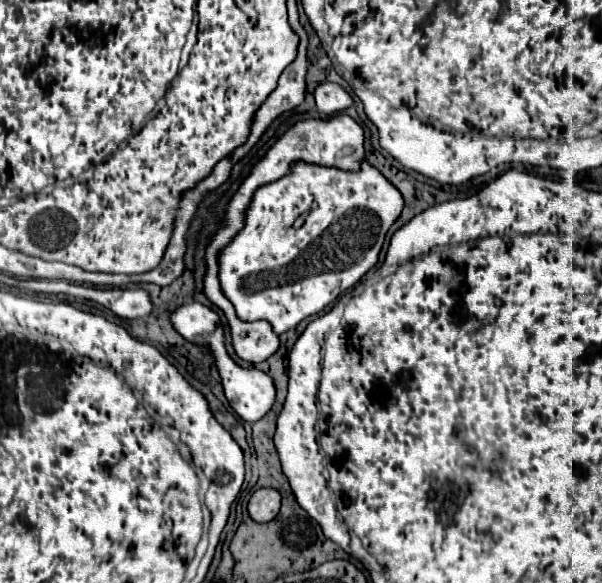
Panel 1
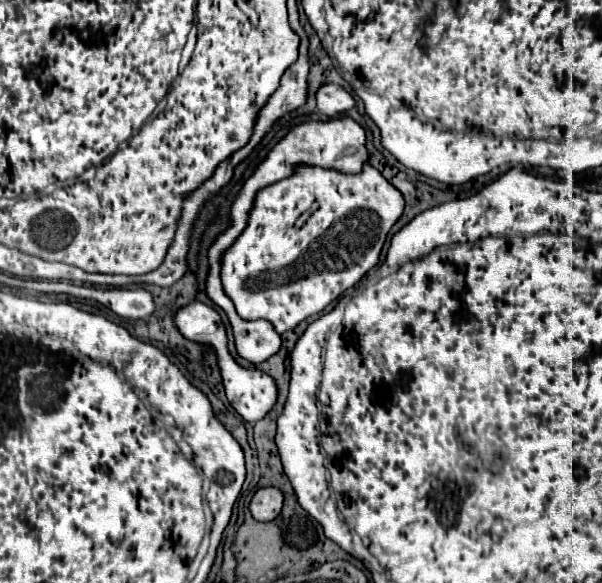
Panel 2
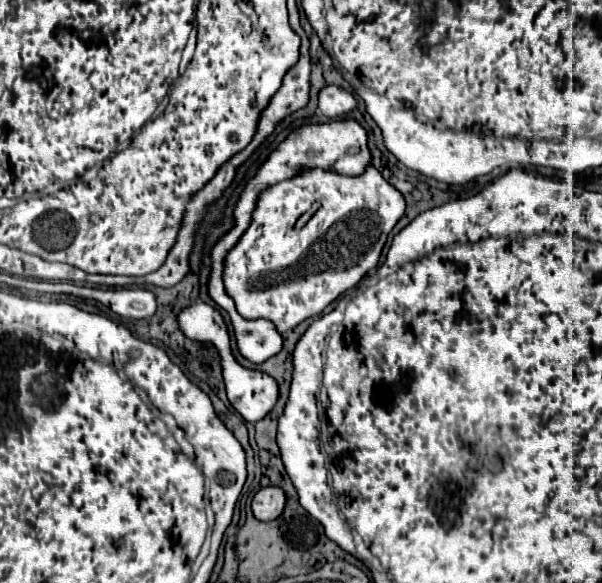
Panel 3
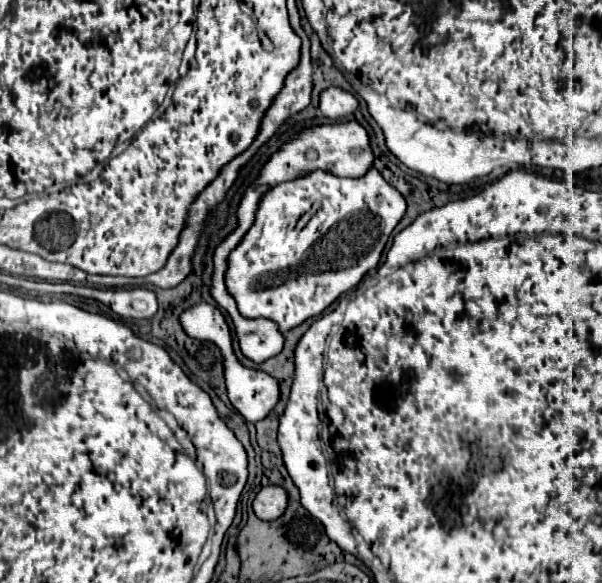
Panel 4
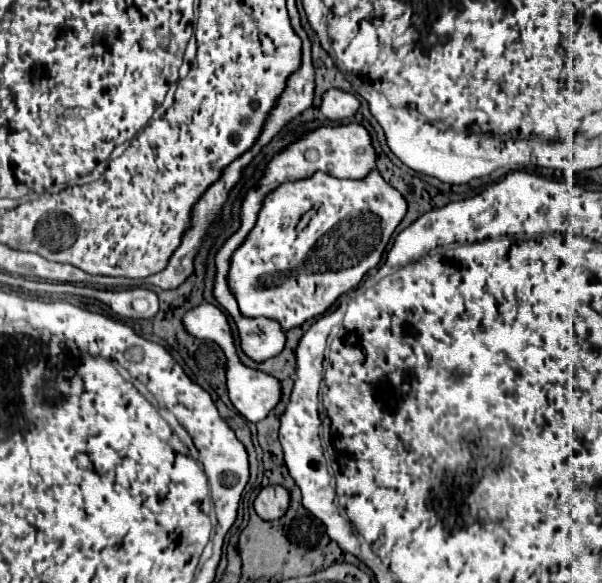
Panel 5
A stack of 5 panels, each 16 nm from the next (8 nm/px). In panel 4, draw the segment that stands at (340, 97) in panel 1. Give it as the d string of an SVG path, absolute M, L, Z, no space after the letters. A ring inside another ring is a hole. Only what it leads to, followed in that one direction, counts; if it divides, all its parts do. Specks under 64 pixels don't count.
M328 88L320 96L320 112L334 122L350 118L356 110L358 110L358 100L354 98L354 94L344 92L340 88Z

